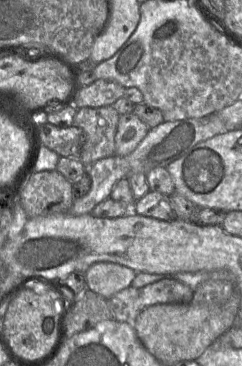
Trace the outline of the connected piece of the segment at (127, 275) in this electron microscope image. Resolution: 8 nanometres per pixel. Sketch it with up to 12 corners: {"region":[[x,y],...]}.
{"region":[[97,262],[86,287],[108,299],[130,287],[135,270]]}

